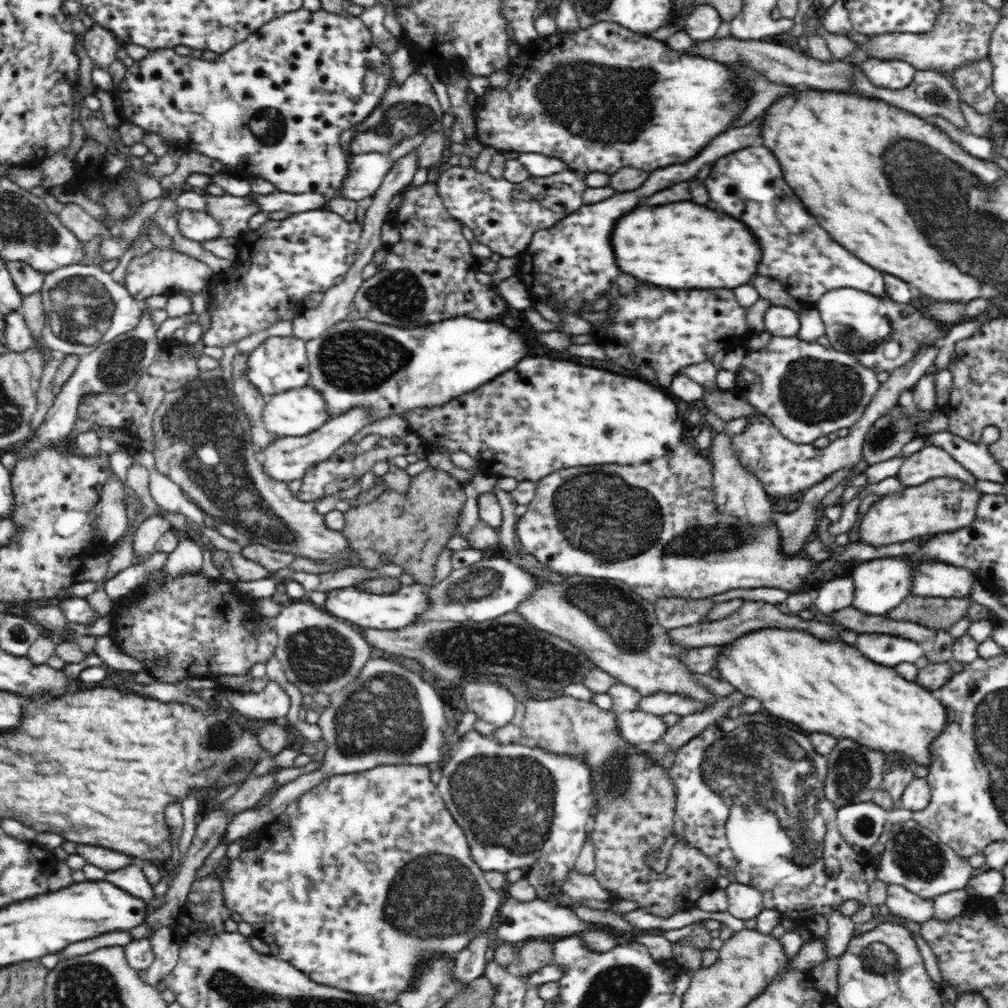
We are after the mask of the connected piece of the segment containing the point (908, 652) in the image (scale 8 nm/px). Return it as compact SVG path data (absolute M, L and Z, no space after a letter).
M880 633L859 635L856 647L868 660L892 668L900 662L920 664L926 655L912 640Z

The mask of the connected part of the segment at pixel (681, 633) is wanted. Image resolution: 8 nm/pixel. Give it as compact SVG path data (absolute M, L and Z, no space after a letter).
M745 601L736 612L733 612L730 616L726 616L726 618L698 622L692 626L682 626L682 628L668 629L668 635L670 635L670 641L674 645L682 645L687 649L694 649L728 644L728 642L734 642L736 638L740 638L744 634L750 634L754 630L762 630L770 626L774 626L780 630L807 630L814 638L819 638L822 642L830 642L832 638L841 640L840 631L836 627L816 620L806 621L800 615L786 615L778 609L777 605L764 601Z

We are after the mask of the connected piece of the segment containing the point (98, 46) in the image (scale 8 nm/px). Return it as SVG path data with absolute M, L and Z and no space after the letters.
M93 23L92 28L82 35L82 43L89 54L93 67L108 69L117 60L119 45L116 35Z

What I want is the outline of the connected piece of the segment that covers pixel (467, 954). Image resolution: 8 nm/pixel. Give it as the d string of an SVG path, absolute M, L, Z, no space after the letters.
M496 924L486 932L481 933L476 939L472 940L468 947L456 957L456 964L452 968L452 976L462 984L469 985L478 976L483 976L487 961L485 958L486 950L490 946L490 940L494 937Z

